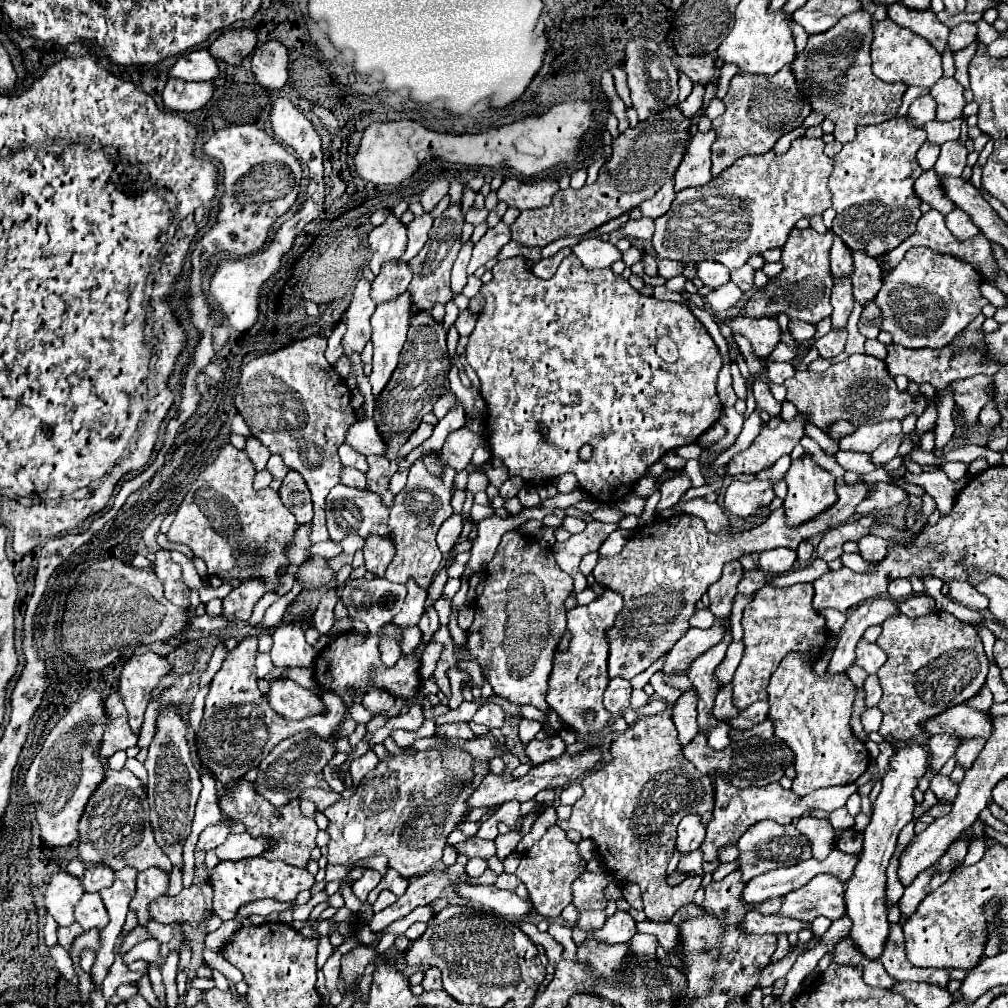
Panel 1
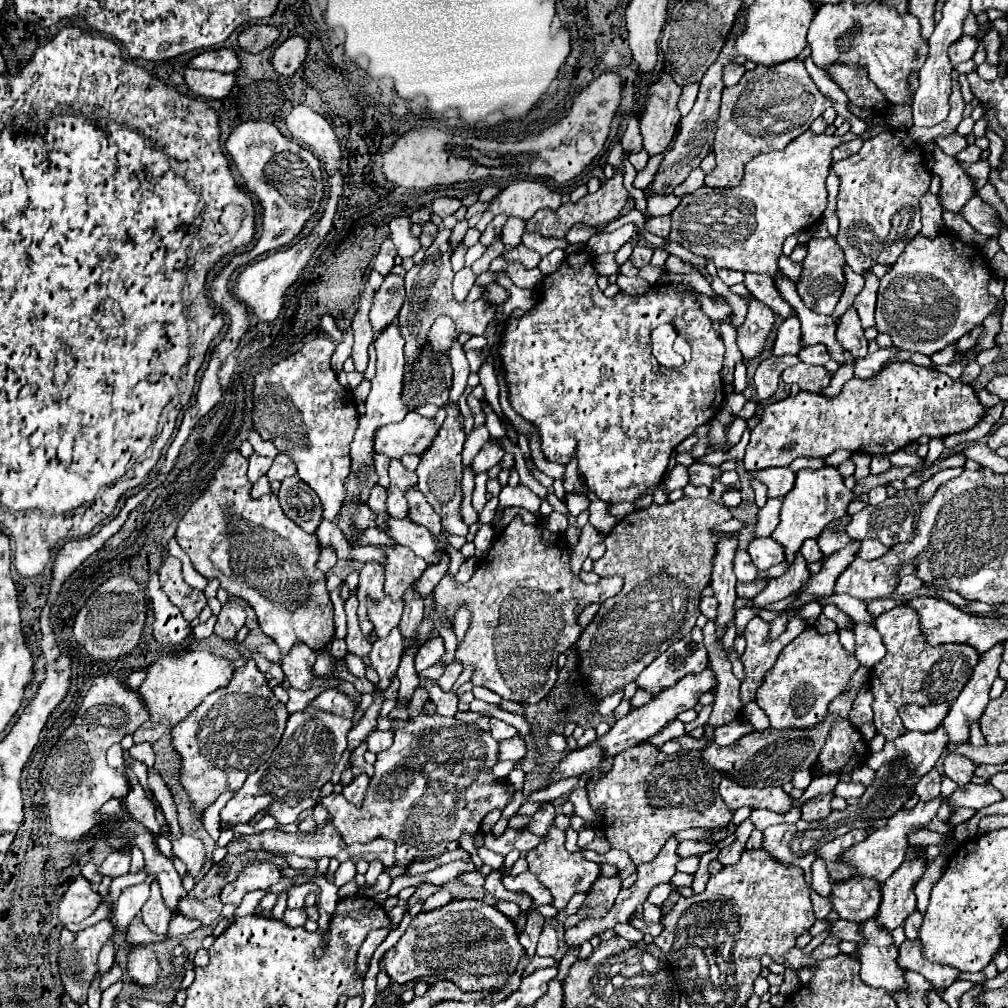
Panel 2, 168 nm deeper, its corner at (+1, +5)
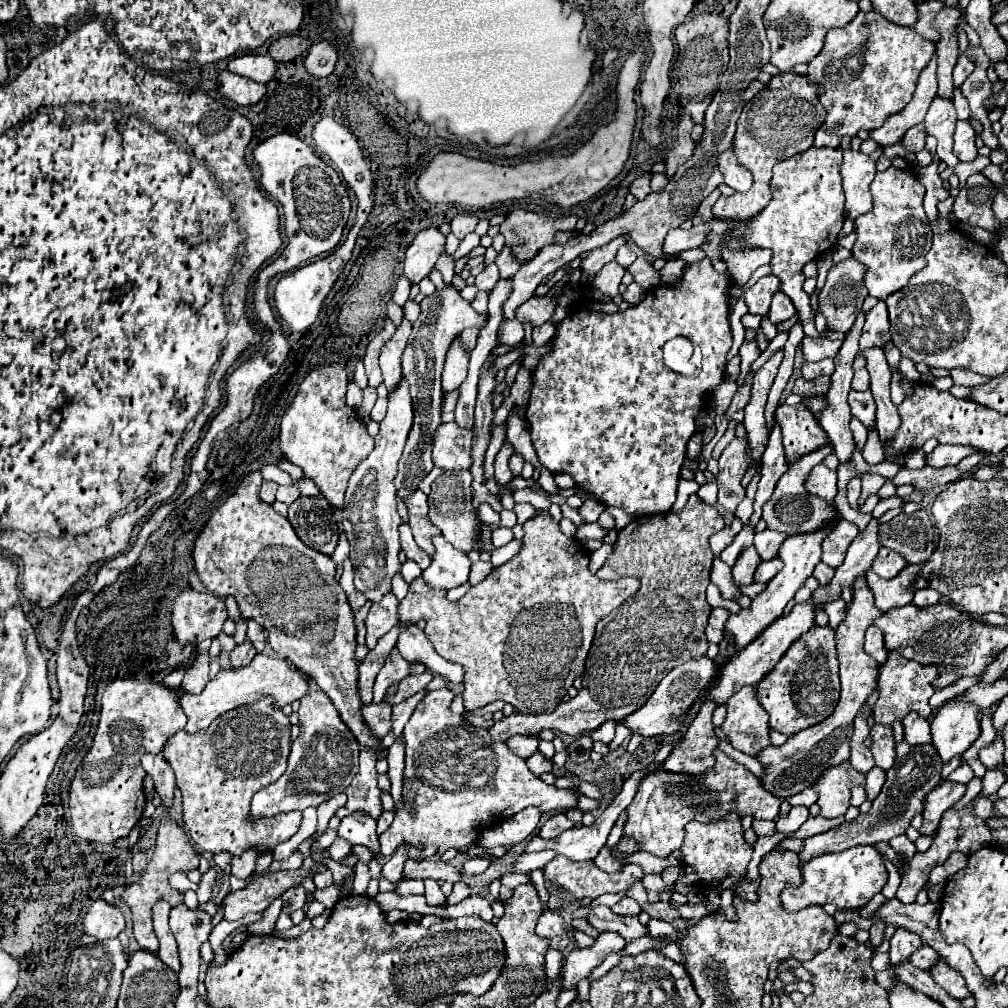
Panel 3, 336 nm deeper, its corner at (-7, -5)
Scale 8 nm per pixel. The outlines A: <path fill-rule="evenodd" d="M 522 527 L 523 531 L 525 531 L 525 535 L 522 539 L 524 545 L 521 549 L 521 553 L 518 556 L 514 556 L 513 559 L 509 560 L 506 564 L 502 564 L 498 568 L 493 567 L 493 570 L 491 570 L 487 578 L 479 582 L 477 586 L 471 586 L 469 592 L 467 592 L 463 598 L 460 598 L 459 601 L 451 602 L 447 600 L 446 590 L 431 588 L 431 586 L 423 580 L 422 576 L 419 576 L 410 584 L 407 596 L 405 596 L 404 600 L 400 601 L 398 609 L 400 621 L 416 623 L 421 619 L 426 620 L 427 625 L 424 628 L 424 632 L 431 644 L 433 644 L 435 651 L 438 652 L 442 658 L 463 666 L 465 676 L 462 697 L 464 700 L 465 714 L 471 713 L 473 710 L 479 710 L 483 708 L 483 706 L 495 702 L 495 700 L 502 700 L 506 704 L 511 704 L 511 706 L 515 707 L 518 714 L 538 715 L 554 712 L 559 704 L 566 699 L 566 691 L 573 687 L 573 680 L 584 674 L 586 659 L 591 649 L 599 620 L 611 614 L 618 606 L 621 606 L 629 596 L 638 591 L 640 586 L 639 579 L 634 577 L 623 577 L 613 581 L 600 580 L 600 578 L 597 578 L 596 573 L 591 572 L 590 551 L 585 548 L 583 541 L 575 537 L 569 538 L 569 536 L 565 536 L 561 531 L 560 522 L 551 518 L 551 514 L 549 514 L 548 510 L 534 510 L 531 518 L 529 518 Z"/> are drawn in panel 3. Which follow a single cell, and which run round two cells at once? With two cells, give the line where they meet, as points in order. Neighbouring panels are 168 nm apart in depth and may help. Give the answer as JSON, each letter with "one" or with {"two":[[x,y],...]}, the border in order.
{"A":"one"}

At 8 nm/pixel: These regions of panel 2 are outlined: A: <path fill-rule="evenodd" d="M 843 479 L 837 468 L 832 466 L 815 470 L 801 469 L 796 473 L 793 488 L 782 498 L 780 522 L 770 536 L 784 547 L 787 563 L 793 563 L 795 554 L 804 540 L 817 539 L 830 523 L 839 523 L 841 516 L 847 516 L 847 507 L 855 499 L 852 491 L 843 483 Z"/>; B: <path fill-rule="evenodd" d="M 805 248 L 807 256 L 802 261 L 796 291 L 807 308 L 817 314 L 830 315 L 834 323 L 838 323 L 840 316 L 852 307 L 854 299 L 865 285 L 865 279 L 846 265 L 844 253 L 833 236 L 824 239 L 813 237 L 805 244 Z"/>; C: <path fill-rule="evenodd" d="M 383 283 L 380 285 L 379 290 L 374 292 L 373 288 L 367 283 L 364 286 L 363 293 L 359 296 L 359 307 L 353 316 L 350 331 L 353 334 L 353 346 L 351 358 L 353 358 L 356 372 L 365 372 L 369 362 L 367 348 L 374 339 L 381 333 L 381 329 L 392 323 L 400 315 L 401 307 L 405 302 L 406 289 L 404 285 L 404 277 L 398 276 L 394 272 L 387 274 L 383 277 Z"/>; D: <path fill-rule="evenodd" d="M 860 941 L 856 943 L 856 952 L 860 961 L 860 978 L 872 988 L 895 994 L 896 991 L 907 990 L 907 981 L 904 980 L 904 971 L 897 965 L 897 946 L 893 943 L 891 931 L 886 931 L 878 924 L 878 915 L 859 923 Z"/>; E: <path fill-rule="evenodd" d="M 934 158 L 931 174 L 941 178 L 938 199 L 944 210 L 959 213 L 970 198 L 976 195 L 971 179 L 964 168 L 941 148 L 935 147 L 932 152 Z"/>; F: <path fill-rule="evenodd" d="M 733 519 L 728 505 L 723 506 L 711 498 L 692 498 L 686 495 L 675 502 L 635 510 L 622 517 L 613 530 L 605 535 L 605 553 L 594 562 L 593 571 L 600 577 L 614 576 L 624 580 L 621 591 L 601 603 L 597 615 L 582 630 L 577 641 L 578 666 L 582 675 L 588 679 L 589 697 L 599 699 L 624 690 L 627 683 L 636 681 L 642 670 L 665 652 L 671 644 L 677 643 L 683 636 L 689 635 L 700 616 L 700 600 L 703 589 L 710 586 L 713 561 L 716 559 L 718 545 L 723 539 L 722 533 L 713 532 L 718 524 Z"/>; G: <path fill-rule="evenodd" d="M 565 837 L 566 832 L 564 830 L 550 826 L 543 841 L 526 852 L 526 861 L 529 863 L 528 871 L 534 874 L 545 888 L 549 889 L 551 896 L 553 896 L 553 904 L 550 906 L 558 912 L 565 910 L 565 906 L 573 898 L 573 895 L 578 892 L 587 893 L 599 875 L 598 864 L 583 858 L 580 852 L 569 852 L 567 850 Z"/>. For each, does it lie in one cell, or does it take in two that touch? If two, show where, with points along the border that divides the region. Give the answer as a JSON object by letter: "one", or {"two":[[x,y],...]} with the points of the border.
{"A":"one","B":{"two":[[845,264],[843,267],[843,289],[830,315]]},"C":{"two":[[374,292],[368,317],[375,337]]},"D":"one","E":"one","F":"one","G":"one"}

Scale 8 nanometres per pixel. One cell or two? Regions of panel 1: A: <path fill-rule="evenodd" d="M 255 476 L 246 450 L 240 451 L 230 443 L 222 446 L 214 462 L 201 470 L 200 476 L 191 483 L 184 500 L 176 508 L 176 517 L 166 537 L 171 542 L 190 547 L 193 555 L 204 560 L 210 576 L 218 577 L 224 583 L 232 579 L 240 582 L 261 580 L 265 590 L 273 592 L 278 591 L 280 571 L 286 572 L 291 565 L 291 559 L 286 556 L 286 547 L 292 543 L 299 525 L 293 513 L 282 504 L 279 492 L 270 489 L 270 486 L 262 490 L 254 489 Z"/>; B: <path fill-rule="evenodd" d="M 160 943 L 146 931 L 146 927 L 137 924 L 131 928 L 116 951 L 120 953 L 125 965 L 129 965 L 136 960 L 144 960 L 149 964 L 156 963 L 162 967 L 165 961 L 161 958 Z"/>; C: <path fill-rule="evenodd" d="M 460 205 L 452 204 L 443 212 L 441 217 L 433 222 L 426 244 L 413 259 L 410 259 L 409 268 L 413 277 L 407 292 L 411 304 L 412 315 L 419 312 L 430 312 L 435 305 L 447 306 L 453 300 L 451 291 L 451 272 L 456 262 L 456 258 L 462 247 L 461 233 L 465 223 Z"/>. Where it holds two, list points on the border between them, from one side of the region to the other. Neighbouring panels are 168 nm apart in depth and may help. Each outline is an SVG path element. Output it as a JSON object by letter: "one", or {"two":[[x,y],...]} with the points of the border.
{"A":"one","B":{"two":[[152,937],[138,942],[122,957]]},"C":"one"}

